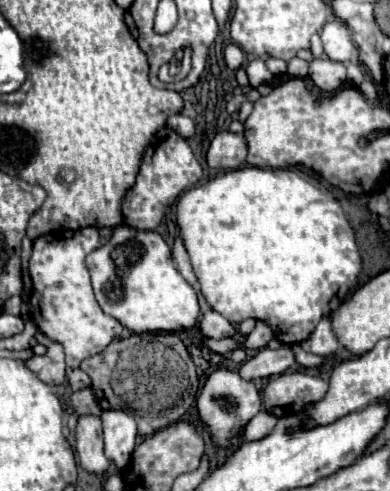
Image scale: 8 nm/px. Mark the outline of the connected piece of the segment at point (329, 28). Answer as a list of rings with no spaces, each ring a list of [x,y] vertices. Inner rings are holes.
[[[340,18],[326,22],[320,38],[324,44],[324,52],[328,54],[330,60],[338,60],[338,62],[350,60],[354,52],[354,42],[352,42],[350,28]]]

